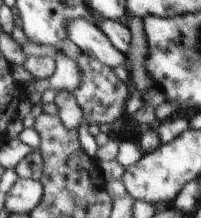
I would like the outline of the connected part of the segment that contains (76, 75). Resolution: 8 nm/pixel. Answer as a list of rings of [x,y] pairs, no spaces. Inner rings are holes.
[[[62,51],[56,52],[54,61],[56,62],[54,75],[47,80],[35,79],[31,84],[27,84],[25,86],[26,95],[33,91],[43,93],[46,89],[71,93],[79,86],[82,74],[77,61],[69,58]]]

